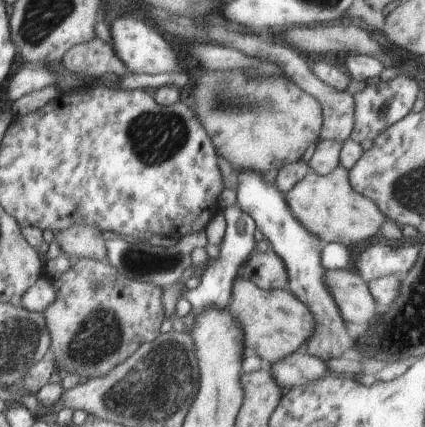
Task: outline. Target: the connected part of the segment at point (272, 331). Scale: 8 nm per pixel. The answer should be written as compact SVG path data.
M244 277L234 283L228 311L243 328L248 353L260 357L266 366L292 356L315 333L313 314L290 291L262 290Z

